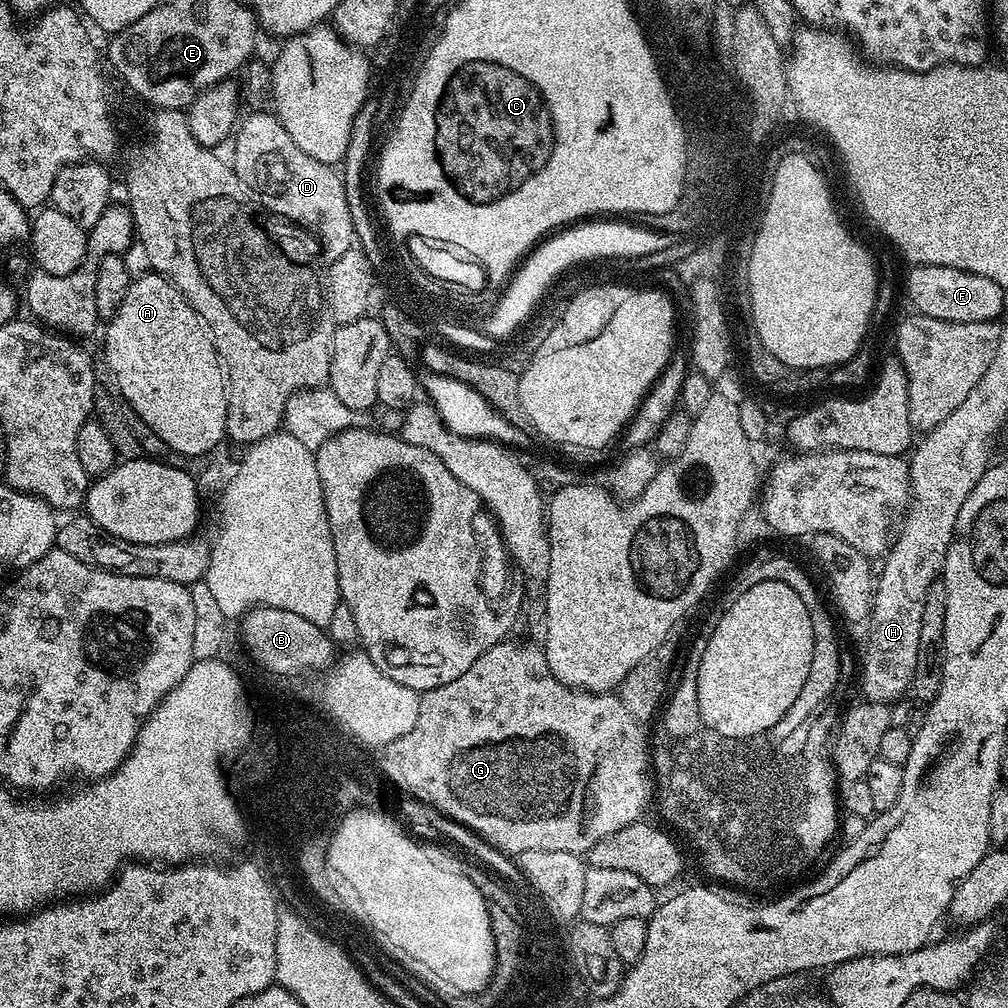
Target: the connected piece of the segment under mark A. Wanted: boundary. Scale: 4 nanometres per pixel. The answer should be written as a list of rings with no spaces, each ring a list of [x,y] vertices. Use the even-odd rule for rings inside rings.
[[[147,271],[142,276],[133,279],[132,284],[126,290],[126,298],[122,298],[122,306],[112,315],[111,320],[107,321],[104,332],[104,356],[106,366],[112,372],[116,385],[120,388],[120,393],[124,395],[132,404],[132,409],[139,414],[142,422],[166,442],[175,452],[180,452],[184,456],[208,456],[223,441],[226,436],[226,414],[228,413],[228,390],[226,387],[226,373],[221,365],[220,357],[216,355],[216,345],[205,325],[202,323],[195,310],[188,305],[188,300],[183,294],[174,287],[165,276],[159,276],[154,271]],[[204,356],[210,356],[208,364],[203,364]]]

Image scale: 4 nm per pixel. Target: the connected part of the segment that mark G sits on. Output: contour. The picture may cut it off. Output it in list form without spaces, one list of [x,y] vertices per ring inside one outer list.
[[[505,638],[500,643],[490,646],[490,650],[486,650],[476,659],[474,666],[470,666],[470,670],[466,670],[466,674],[461,674],[459,678],[454,678],[454,682],[446,682],[446,686],[435,688],[434,690],[426,690],[419,693],[420,705],[418,706],[418,718],[414,722],[414,726],[406,734],[402,734],[402,738],[398,738],[394,742],[383,745],[379,749],[380,762],[378,761],[378,772],[382,774],[396,788],[401,788],[402,793],[407,794],[415,800],[420,800],[424,804],[435,808],[443,813],[449,819],[464,825],[471,832],[475,832],[481,839],[488,844],[492,844],[498,851],[507,854],[519,854],[526,850],[566,850],[577,854],[586,854],[598,842],[602,842],[602,838],[606,838],[610,834],[614,834],[618,830],[622,830],[626,826],[637,823],[641,819],[640,816],[647,810],[648,804],[654,800],[654,777],[650,771],[650,740],[646,735],[644,737],[645,725],[636,720],[634,714],[630,712],[623,704],[619,695],[609,694],[607,692],[585,692],[582,688],[570,688],[563,684],[558,678],[554,678],[554,674],[550,670],[550,666],[546,662],[546,654],[543,647],[539,643],[536,644],[515,644],[512,638]]]

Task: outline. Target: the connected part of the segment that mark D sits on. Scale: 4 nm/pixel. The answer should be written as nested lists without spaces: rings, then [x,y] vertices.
[[[271,111],[246,116],[239,121],[231,141],[230,163],[238,178],[242,178],[253,197],[261,205],[264,203],[263,207],[269,213],[315,233],[322,245],[323,255],[328,256],[329,261],[342,258],[346,250],[353,248],[356,240],[343,175],[333,165],[318,162],[318,158],[310,158],[310,154],[298,150],[294,138],[286,134],[286,126],[282,126]]]

